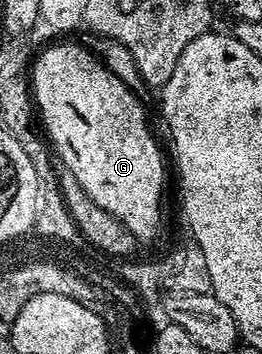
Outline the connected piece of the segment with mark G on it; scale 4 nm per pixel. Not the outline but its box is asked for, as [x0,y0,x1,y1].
[33,46,167,244]

